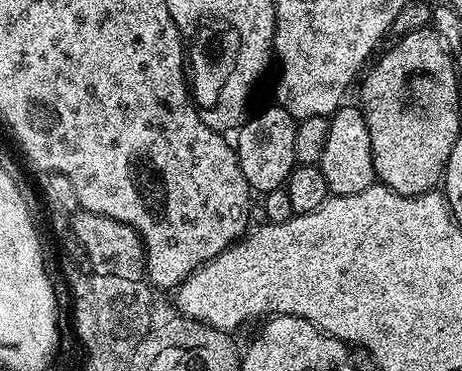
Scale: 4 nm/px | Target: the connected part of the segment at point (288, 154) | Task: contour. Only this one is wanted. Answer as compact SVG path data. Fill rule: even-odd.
M271 104L268 110L260 114L252 113L247 121L239 127L234 139L235 155L239 158L241 172L245 172L245 180L251 185L252 191L260 195L270 190L282 190L286 187L287 177L296 168L293 140L297 137L297 120L285 108Z

